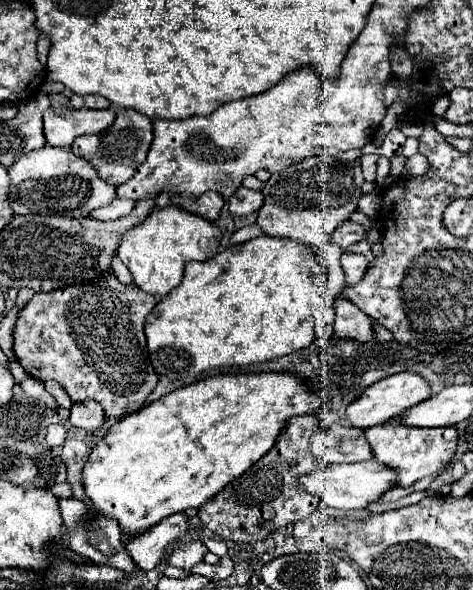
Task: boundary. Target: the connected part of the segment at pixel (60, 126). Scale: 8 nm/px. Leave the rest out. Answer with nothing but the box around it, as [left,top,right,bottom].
[43,109,115,147]

